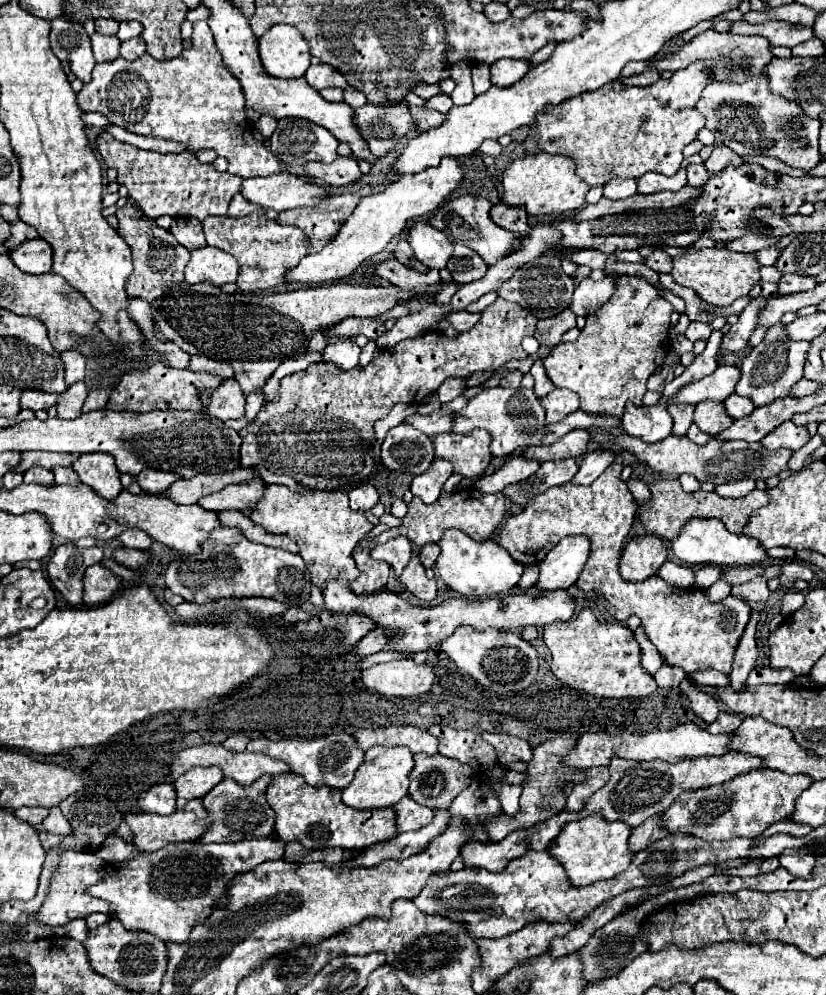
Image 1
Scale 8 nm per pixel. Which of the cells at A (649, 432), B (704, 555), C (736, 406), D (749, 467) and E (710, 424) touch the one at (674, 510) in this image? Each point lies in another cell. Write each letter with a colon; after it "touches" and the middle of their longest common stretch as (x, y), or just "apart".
A: apart
B: touches (707, 518)
C: apart
D: touches (667, 476)
E: apart

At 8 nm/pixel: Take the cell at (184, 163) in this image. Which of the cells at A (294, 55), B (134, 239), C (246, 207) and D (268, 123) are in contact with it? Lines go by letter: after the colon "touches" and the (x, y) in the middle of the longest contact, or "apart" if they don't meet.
A: apart
B: touches (140, 211)
C: touches (231, 200)
D: apart

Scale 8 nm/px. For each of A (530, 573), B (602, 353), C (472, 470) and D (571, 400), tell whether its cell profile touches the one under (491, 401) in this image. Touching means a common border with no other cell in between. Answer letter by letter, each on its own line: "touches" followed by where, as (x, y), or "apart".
A: apart
B: touches (599, 414)
C: touches (478, 428)
D: touches (555, 422)

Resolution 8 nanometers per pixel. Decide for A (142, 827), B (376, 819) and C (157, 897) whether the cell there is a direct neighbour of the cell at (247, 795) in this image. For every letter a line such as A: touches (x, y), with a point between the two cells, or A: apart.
A: touches (210, 816)
B: touches (271, 807)
C: touches (237, 842)

